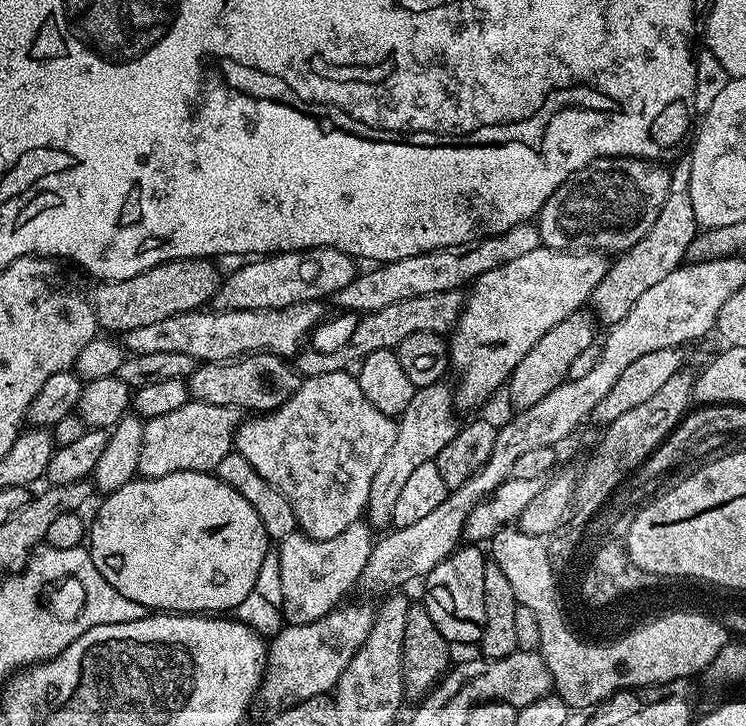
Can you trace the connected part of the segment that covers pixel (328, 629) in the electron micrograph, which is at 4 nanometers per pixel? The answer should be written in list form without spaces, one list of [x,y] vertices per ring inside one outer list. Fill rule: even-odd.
[[[368,604],[341,605],[324,617],[302,625],[285,625],[269,639],[261,676],[259,699],[272,707],[288,707],[306,698],[331,693],[350,658],[366,640],[373,626],[375,607]]]

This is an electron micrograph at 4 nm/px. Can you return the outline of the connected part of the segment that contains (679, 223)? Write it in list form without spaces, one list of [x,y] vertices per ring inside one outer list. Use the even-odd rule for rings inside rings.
[[[682,158],[676,165],[671,165],[670,171],[670,190],[666,194],[666,202],[662,202],[658,218],[654,218],[654,226],[633,248],[627,248],[609,263],[602,282],[598,282],[592,292],[590,308],[601,325],[611,326],[622,322],[622,318],[630,314],[634,302],[638,302],[638,298],[642,298],[650,286],[662,282],[666,274],[685,263],[690,242],[694,242],[698,231],[694,205],[690,199],[690,159]]]

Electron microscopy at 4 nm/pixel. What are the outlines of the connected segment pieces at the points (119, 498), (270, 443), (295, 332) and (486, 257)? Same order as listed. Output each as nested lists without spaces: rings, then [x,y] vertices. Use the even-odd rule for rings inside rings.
[[[179,472],[178,474],[166,474],[166,478],[150,478],[145,480],[137,478],[126,482],[126,486],[118,486],[118,490],[107,493],[103,497],[100,509],[96,517],[90,520],[90,527],[86,532],[86,547],[94,566],[98,566],[100,580],[107,587],[118,590],[122,598],[130,602],[138,602],[141,609],[155,610],[160,614],[228,614],[236,609],[240,602],[245,601],[246,596],[256,590],[255,582],[258,579],[258,570],[261,569],[262,560],[270,551],[270,541],[262,518],[258,518],[258,510],[234,490],[234,486],[226,486],[212,472]]]
[[[351,371],[318,374],[301,379],[296,385],[296,391],[286,402],[282,402],[270,412],[256,414],[251,418],[253,420],[245,419],[237,426],[234,451],[242,454],[242,458],[246,458],[246,462],[250,462],[250,466],[254,466],[254,470],[258,470],[258,474],[262,474],[262,478],[266,478],[266,482],[279,490],[286,498],[286,502],[290,502],[294,510],[296,527],[301,533],[309,536],[310,539],[330,539],[342,534],[351,523],[359,521],[365,515],[370,496],[370,482],[374,482],[374,474],[378,474],[378,466],[382,466],[382,458],[386,458],[390,446],[394,446],[397,421],[393,417],[382,414],[382,410],[374,410],[374,406],[370,406],[366,394],[362,394],[362,386],[358,386],[355,375]]]
[[[311,300],[294,302],[294,306],[282,306],[274,310],[183,312],[170,318],[162,318],[162,322],[138,326],[138,330],[123,333],[122,343],[131,354],[190,354],[190,358],[209,364],[238,360],[242,356],[252,355],[253,352],[273,352],[281,358],[292,358],[300,352],[317,324],[325,319],[324,307],[321,301]]]
[[[535,223],[519,224],[506,230],[500,236],[483,236],[481,240],[466,242],[462,246],[439,248],[433,252],[419,252],[410,258],[390,260],[381,263],[373,272],[361,271],[346,286],[336,292],[334,303],[337,309],[357,314],[367,314],[385,309],[394,302],[416,298],[418,295],[435,294],[438,291],[454,291],[471,285],[486,270],[494,270],[498,266],[506,266],[506,262],[514,262],[514,258],[522,258],[522,254],[530,254],[530,250],[541,247],[540,229]]]

